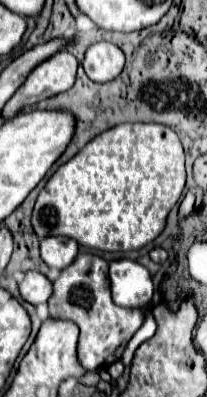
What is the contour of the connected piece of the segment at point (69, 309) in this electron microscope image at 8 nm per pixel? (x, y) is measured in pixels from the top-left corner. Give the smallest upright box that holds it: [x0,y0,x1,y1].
[49,252,143,370]

